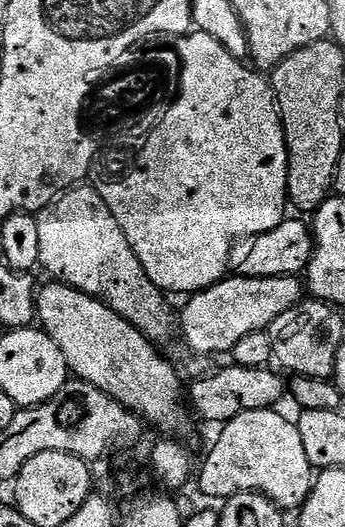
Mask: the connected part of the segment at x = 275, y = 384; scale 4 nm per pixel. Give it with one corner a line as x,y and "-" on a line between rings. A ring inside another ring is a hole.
228,364
225,370
213,369
211,372
197,377
190,390
190,410
204,422
217,422
223,424
242,412
267,410
277,405
280,397
285,397
286,382
283,382
272,368
259,370
-
192,398
192,402
191,402

